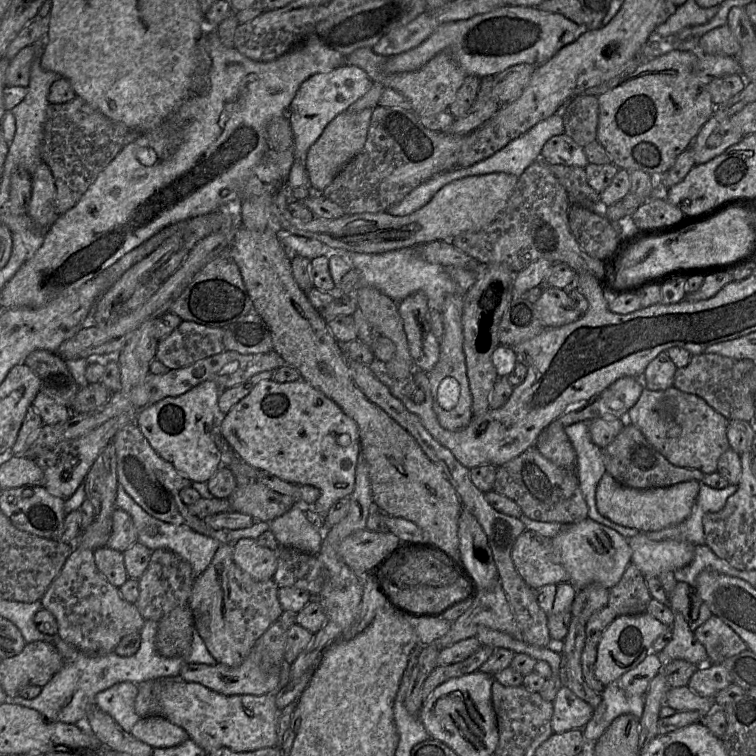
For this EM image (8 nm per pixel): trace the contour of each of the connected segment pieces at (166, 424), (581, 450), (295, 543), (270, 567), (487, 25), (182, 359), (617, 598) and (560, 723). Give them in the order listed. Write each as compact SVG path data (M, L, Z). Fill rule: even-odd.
M205 381L178 397L167 397L141 412L135 424L155 452L191 482L207 483L222 467L221 452L216 446L212 429L220 413L220 388Z
M580 421L564 427L576 455L576 471L579 486L588 507L588 518L629 539L638 533L637 529L618 525L603 517L596 508L595 492L597 484L606 472L602 449L590 437L588 421Z
M293 506L282 516L269 523L280 547L290 547L309 555L320 551L323 533L308 521L305 511Z
M250 538L234 543L233 559L239 568L259 581L273 579L277 569L277 551L263 547Z
M502 6L468 19L441 24L418 46L389 57L385 69L389 73L414 71L439 53L447 52L466 75L494 76L520 63L539 66L585 31L588 31L585 25L578 25L561 14L541 11L537 7Z
M182 321L168 336L158 341L155 359L170 370L185 368L226 351L222 337L223 328Z
M630 563L620 581L609 591L608 605L617 616L645 613L651 600L645 577Z
M564 685L558 691L552 704L551 728L553 733L562 733L572 729L582 730L594 713L591 705Z

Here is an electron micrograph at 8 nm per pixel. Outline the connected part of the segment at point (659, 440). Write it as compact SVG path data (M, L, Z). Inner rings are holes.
M675 387L659 391L644 388L637 402L627 411L625 421L638 428L672 465L698 469L704 475L717 472L719 457L731 448L727 438L729 420L702 398Z

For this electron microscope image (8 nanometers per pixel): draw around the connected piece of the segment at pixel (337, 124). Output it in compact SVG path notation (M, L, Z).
M372 109L338 114L324 129L317 141L307 151L303 164L314 189L322 192L335 176L364 147L369 129Z

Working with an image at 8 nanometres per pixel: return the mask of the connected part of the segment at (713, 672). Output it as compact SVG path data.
M722 664L699 666L690 678L688 687L702 697L713 698L733 683L731 674Z

